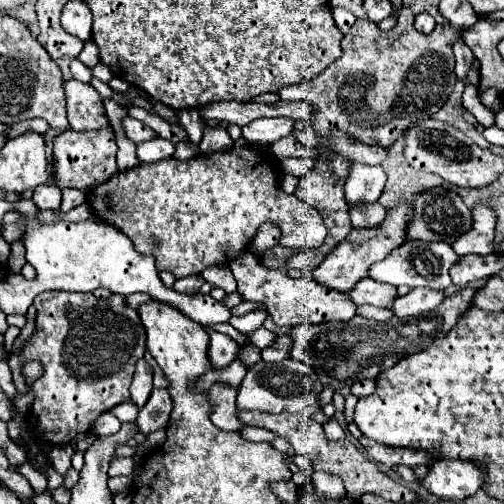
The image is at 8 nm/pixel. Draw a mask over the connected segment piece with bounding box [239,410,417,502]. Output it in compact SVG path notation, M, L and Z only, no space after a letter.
M239 410L239 420L243 424L249 424L249 426L261 426L261 428L273 430L281 438L287 438L297 454L311 458L315 470L323 470L323 472L331 472L331 474L339 476L345 484L347 496L351 496L353 500L359 500L363 494L377 494L377 496L383 496L385 500L391 500L391 502L415 502L417 500L415 492L411 492L405 484L395 482L387 474L383 474L379 470L379 466L375 462L371 462L347 438L341 442L329 442L323 434L323 426L317 424L313 418L307 418L307 416L273 416L273 414L265 414L265 412Z

